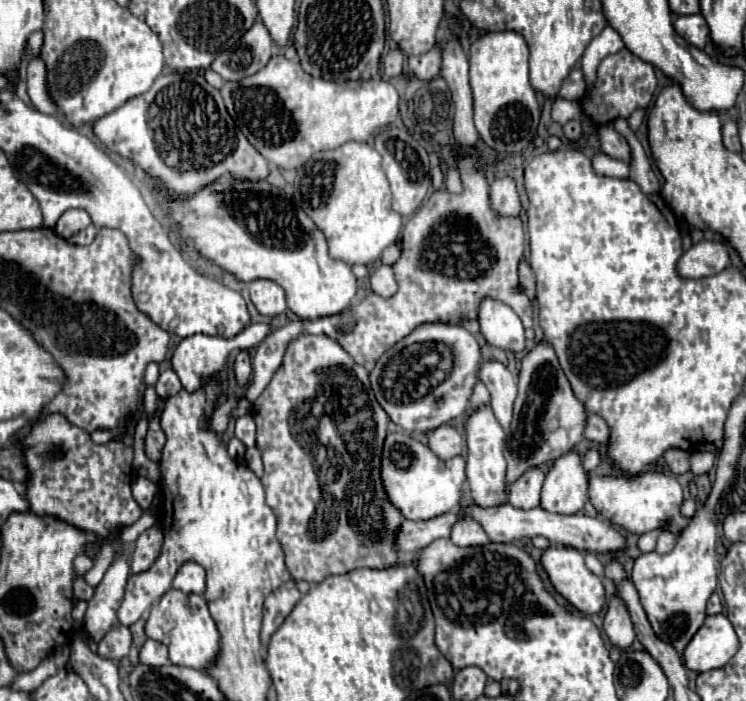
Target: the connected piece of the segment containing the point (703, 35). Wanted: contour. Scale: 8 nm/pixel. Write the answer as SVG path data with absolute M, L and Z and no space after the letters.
M700 13L678 17L674 21L674 29L682 39L686 39L690 45L700 47L700 49L704 49L708 37L710 37L710 29L708 29L708 25Z

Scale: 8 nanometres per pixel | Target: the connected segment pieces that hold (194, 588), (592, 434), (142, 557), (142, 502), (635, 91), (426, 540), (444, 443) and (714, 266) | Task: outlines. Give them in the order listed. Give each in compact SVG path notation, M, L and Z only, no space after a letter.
M184 563L176 577L174 577L174 589L180 589L182 593L204 593L206 589L206 571L198 563Z
M590 413L588 419L586 419L584 437L590 439L590 441L596 441L600 445L606 445L608 443L608 425L604 423L604 419L594 415L594 413Z
M152 527L148 531L144 531L134 547L132 553L132 571L140 573L144 569L148 569L156 557L160 555L160 547L162 547L162 531L160 527Z
M140 477L140 479L132 485L134 499L136 499L136 503L138 503L142 509L148 509L148 507L152 505L152 499L154 499L156 491L158 491L156 483L152 483L150 479L144 479L144 477Z
M622 49L602 59L602 63L598 65L598 81L588 93L588 97L584 97L580 103L582 103L582 109L590 115L594 125L604 125L618 117L628 119L630 113L638 107L648 107L654 97L654 91L656 91L654 67L642 61L640 57L632 55L628 49Z
M448 511L428 521L408 521L404 519L398 527L398 535L394 541L396 553L418 553L422 547L430 545L434 539L448 537L452 523L460 517L460 513Z
M450 423L440 425L430 433L428 447L440 457L440 459L452 459L458 455L466 455L466 439L464 435Z
M700 241L692 245L678 261L678 275L686 279L700 279L716 275L730 265L728 249L724 243Z

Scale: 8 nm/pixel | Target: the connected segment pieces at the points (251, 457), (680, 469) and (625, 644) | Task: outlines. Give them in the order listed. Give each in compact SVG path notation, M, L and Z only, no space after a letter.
M252 447L246 451L246 465L260 477L264 473L264 467L262 467L262 455L258 451L258 447Z
M668 449L664 453L664 461L672 473L688 473L690 471L690 451L684 449Z
M612 597L608 601L608 613L604 617L604 633L608 635L610 643L618 649L628 649L636 639L630 615L618 597Z

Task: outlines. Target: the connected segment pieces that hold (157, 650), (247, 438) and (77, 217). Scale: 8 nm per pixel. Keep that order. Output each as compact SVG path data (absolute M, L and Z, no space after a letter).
M148 639L140 649L140 663L150 665L150 667L166 665L168 663L168 649L162 643Z
M250 413L240 415L240 417L236 419L236 437L238 437L246 447L252 447L252 445L254 445L256 425L254 425L254 419L252 419Z
M68 209L56 223L54 231L64 237L64 239L70 239L74 233L86 229L90 225L90 215L84 211L84 209Z

